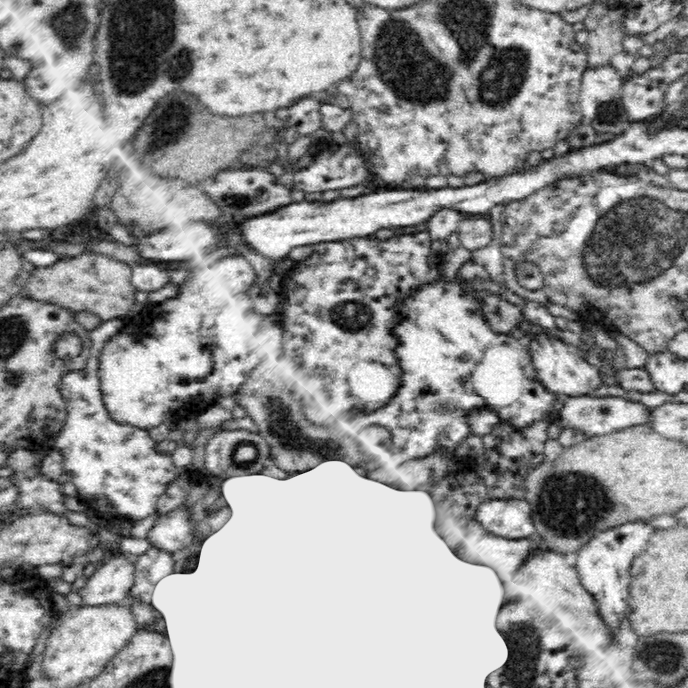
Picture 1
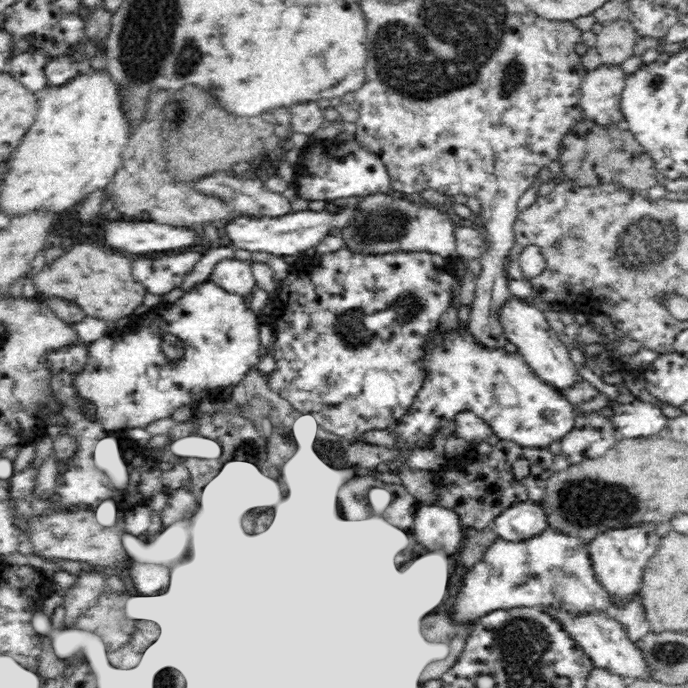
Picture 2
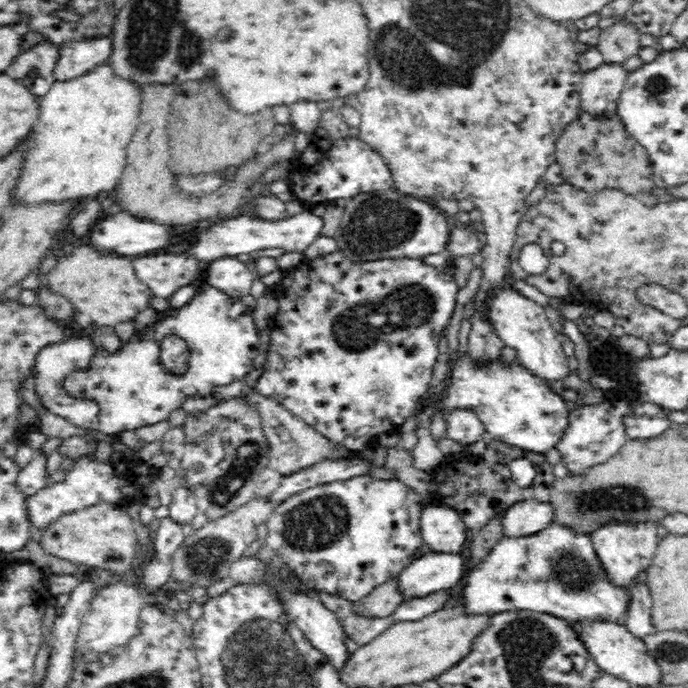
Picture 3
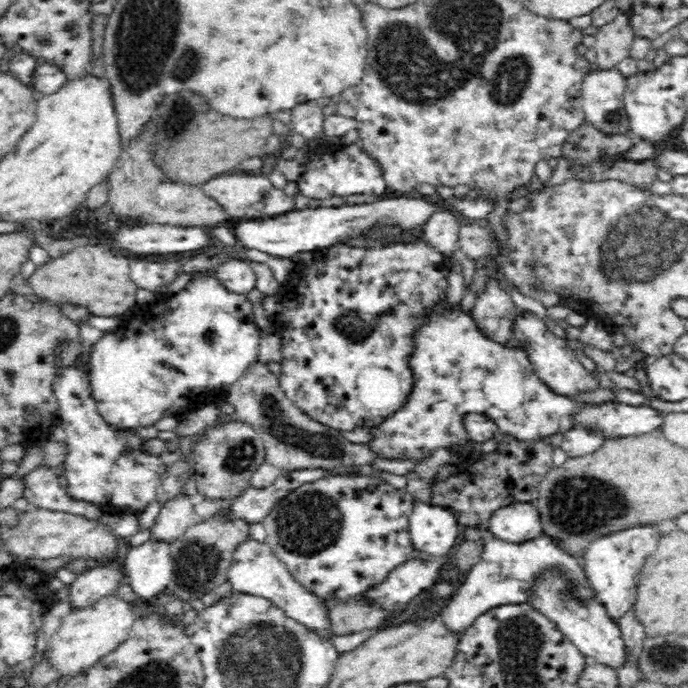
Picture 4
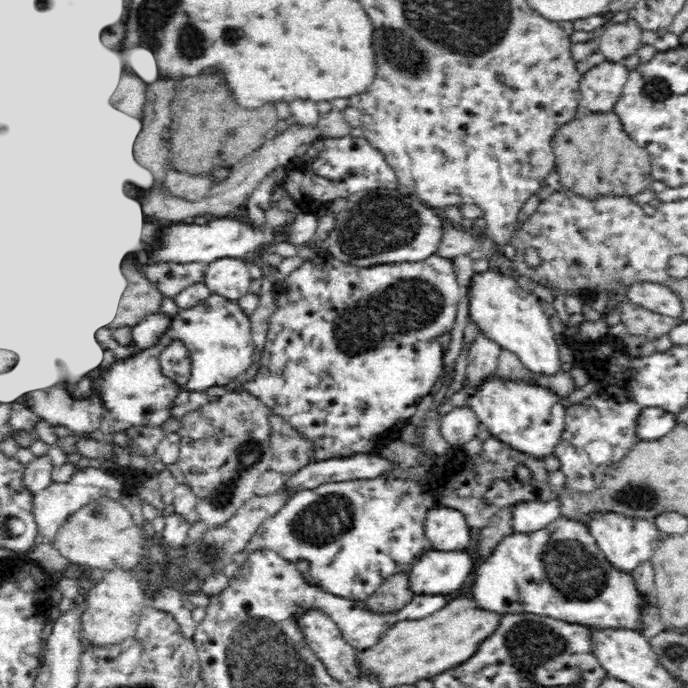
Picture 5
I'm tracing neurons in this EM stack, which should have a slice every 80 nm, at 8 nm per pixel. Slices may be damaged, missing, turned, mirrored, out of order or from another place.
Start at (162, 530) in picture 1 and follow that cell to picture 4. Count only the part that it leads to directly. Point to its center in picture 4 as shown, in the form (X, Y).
(177, 516)

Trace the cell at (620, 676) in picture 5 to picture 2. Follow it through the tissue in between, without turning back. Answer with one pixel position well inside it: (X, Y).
(599, 634)

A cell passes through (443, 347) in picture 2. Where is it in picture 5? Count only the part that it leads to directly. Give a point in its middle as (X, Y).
(525, 414)

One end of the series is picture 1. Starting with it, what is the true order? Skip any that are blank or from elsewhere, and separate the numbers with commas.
1, 4, 2, 3, 5

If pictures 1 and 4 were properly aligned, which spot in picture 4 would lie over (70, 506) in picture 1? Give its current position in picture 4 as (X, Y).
(66, 501)

